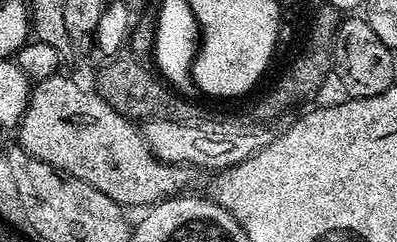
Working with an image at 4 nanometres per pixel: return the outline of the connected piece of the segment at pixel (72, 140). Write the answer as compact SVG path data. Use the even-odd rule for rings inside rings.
M62 75L49 76L31 87L26 112L16 125L17 147L23 148L29 156L48 162L75 180L83 180L96 186L100 194L108 194L108 198L123 206L153 206L163 198L177 196L189 189L186 188L190 184L189 167L166 164L163 160L155 158L154 151L146 144L139 125L133 119L121 116L107 100L103 100L93 91L85 92L76 81Z

